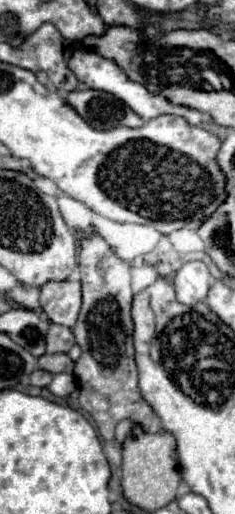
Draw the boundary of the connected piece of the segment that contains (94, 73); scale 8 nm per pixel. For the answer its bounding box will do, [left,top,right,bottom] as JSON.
[69,50,201,126]

